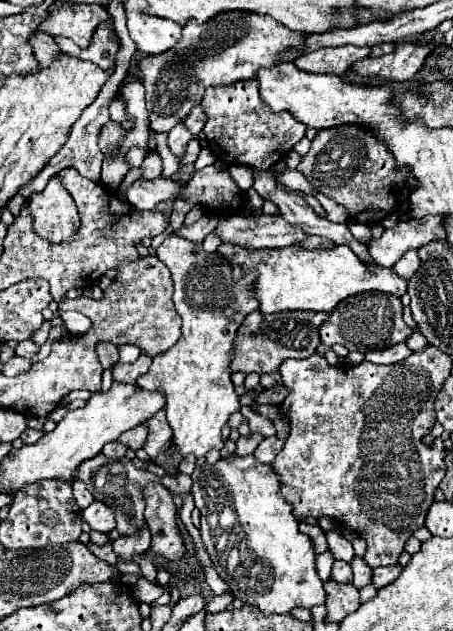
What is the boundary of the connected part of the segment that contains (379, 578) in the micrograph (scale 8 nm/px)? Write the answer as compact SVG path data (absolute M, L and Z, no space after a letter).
M398 563L398 565L388 565L388 567L376 567L374 569L374 579L372 579L372 583L376 585L376 589L382 589L384 585L388 585L388 583L392 583L400 573L402 573L402 565Z

